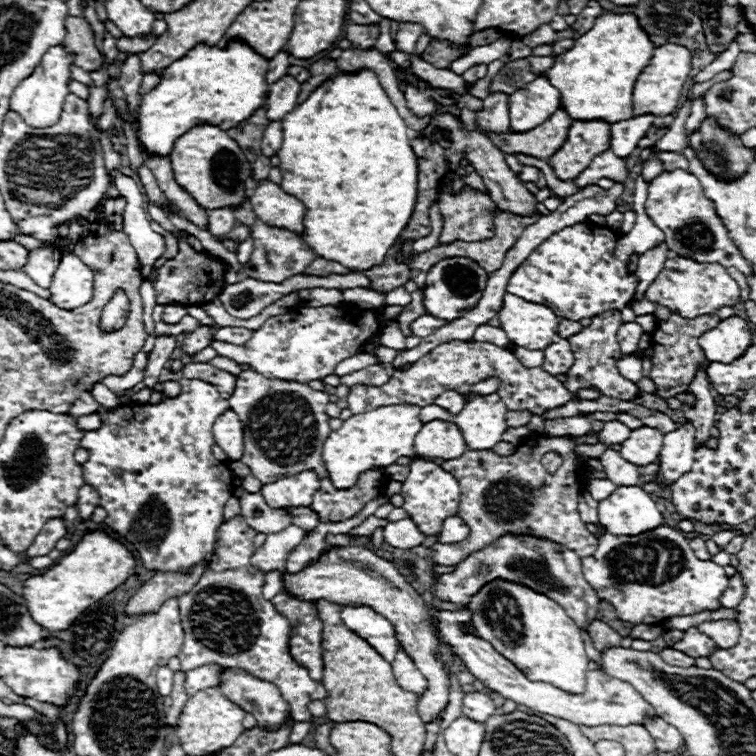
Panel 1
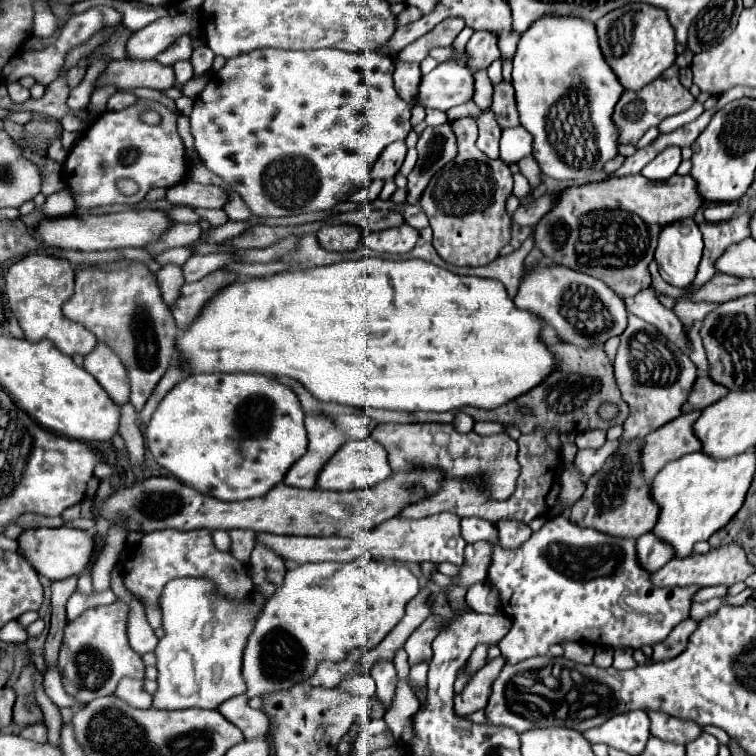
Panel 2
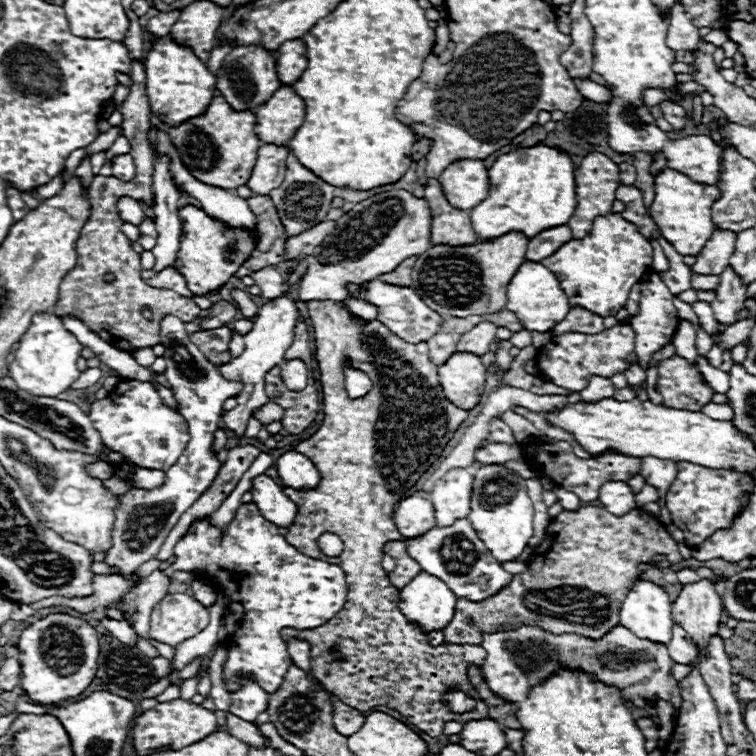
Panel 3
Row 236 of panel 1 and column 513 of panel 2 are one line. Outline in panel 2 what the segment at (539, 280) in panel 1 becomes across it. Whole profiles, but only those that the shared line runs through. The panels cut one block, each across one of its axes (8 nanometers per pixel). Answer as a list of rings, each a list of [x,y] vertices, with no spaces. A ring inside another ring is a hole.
[[[562,514],[546,520],[546,524],[516,550],[502,548],[496,526],[492,526],[492,522],[484,522],[484,518],[462,518],[460,528],[466,544],[486,540],[494,548],[488,580],[492,580],[492,584],[498,588],[500,604],[512,608],[510,632],[498,644],[502,656],[508,658],[508,664],[516,664],[532,656],[544,656],[552,644],[562,644],[564,640],[610,648],[654,646],[656,642],[664,640],[676,624],[690,618],[692,598],[700,590],[700,586],[654,586],[650,582],[650,572],[644,570],[636,558],[634,538],[616,538],[592,528],[580,528]]]

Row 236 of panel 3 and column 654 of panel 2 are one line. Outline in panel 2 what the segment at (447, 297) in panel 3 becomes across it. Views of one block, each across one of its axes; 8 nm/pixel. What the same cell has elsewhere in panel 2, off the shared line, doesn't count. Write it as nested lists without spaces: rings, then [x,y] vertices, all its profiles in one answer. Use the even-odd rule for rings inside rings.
[[[620,440],[620,448],[608,456],[604,466],[586,482],[584,496],[572,506],[570,520],[582,528],[594,528],[598,532],[618,536],[618,538],[638,538],[646,534],[656,524],[660,506],[652,502],[650,484],[646,484],[642,476],[640,448],[644,440],[624,442]]]

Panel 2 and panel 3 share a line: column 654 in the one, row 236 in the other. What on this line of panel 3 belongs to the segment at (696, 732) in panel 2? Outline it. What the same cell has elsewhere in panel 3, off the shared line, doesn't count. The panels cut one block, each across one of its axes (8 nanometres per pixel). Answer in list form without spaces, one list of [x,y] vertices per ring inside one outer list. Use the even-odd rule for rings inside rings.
[[[716,228],[702,252],[696,256],[696,264],[692,266],[692,274],[720,274],[726,266],[730,256],[734,254],[736,246],[736,232]]]

